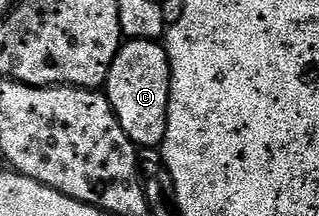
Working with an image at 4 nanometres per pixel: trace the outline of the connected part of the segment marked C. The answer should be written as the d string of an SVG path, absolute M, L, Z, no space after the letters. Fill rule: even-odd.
M131 39L118 48L118 56L112 61L110 72L104 84L104 94L109 99L124 133L139 149L161 148L166 135L166 114L170 100L170 58L166 56L165 46L153 39Z

